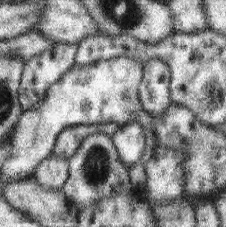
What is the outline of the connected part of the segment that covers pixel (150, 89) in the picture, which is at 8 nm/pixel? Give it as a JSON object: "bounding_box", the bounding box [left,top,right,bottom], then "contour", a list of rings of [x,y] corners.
{"bounding_box":[142,59,174,114],"contour":[[[155,59],[146,63],[146,78],[142,84],[145,109],[162,114],[173,103],[172,81],[174,71],[170,63]]]}

